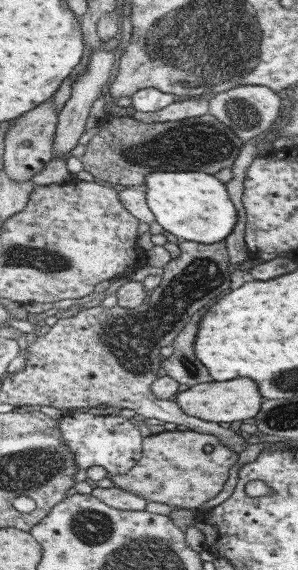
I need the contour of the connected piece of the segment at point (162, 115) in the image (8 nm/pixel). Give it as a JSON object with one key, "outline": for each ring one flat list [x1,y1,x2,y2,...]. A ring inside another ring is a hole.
{"outline":[[195,97,172,102,165,108,156,110,156,112,141,112,133,109,130,117,144,123,151,123,153,120,156,123,162,123,180,121,184,118,193,118,195,116,203,116,204,114,208,114,208,97]]}

